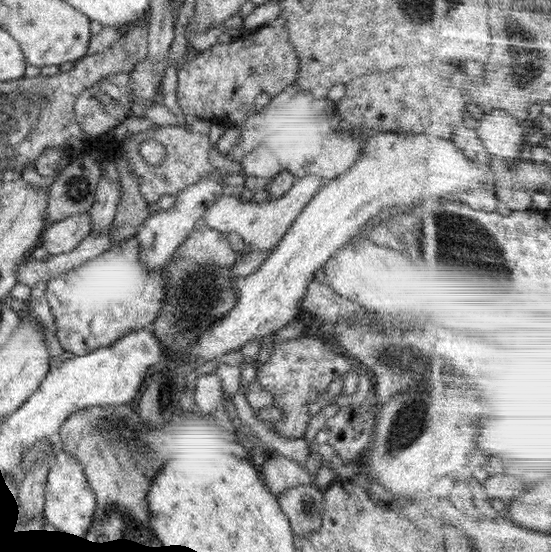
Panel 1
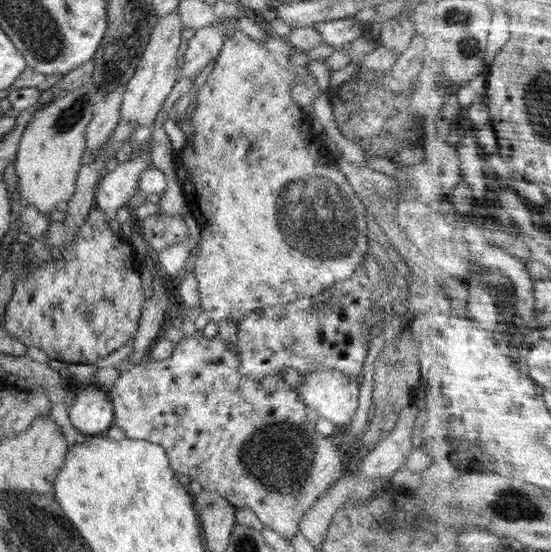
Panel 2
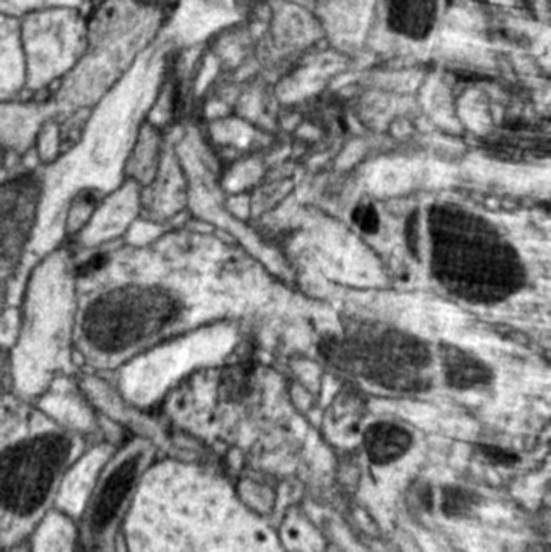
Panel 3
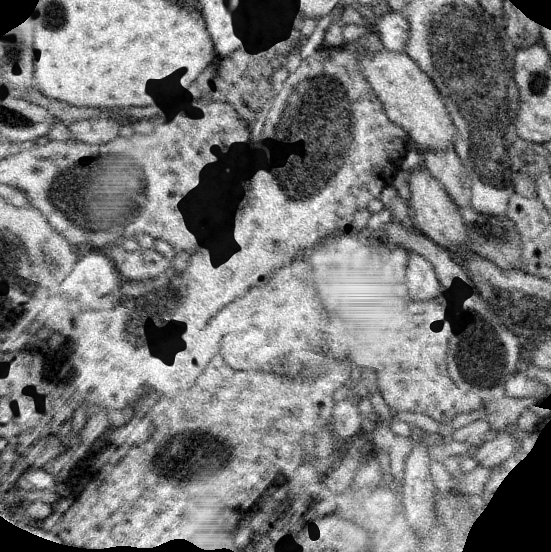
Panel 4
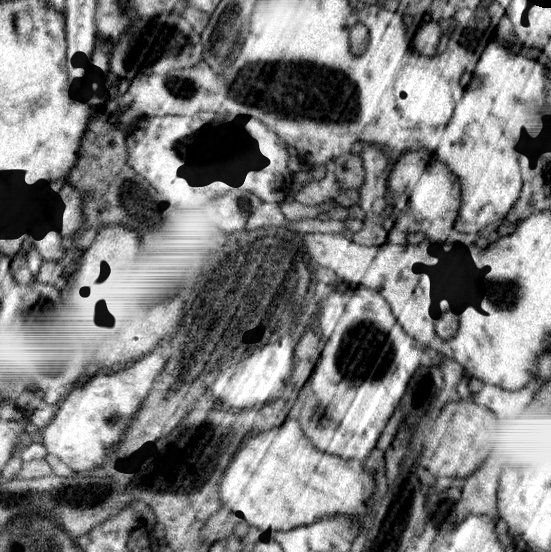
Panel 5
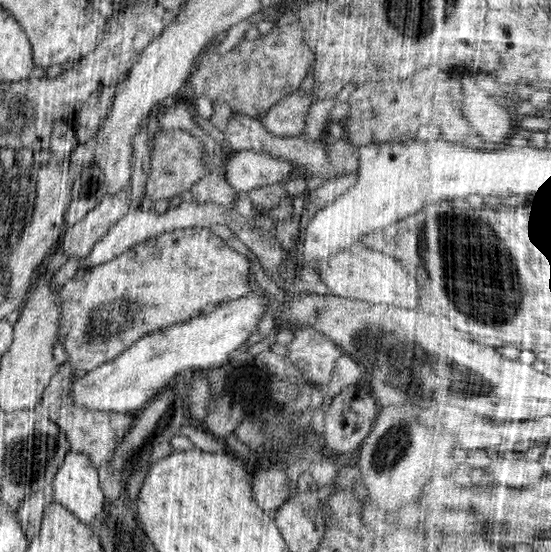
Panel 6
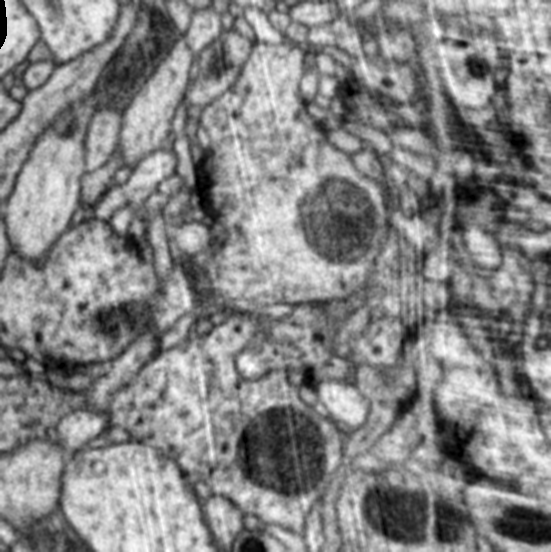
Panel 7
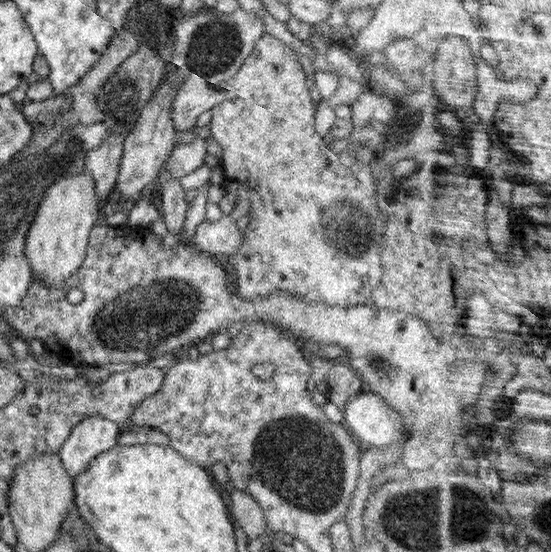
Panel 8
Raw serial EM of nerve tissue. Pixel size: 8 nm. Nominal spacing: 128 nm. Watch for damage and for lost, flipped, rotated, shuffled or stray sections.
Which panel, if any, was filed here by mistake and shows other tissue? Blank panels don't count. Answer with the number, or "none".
5

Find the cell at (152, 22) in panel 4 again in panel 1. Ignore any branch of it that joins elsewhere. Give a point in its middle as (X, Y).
(232, 549)

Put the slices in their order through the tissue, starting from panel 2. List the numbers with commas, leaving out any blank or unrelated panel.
2, 7, 8, 4, 3, 6, 1

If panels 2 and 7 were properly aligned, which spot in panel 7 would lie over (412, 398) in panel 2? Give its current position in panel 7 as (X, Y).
(401, 400)

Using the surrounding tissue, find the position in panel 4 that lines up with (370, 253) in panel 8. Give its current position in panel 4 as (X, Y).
(265, 366)

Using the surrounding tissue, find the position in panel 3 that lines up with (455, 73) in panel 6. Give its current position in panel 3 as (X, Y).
(456, 75)

